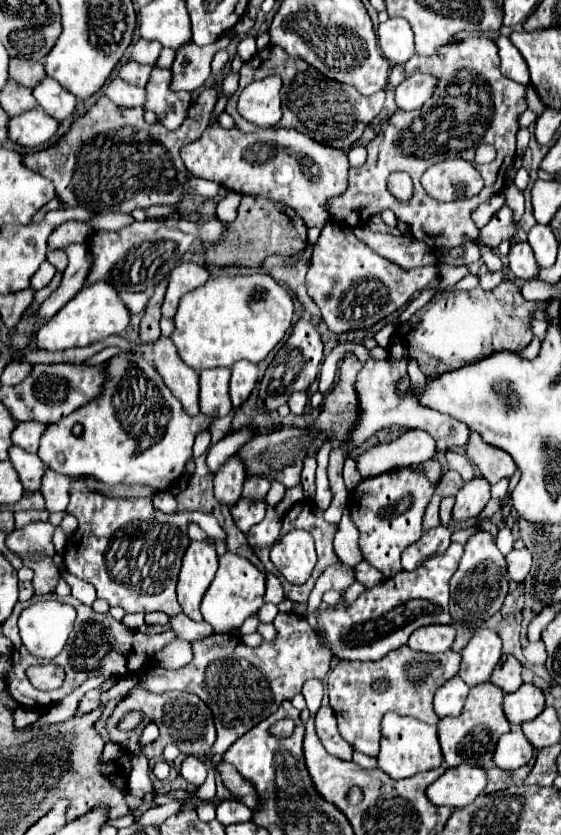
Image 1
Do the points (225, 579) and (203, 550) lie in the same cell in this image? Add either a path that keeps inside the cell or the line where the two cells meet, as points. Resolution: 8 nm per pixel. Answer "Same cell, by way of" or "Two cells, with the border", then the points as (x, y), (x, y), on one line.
Two cells, with the border (203, 620), (202, 612), (200, 609), (201, 602), (203, 596), (205, 595), (206, 589), (208, 589), (210, 583), (214, 580), (219, 565), (219, 558)

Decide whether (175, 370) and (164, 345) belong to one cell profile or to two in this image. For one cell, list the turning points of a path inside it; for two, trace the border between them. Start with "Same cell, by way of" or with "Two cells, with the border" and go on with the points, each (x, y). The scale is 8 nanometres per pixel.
Same cell, by way of (169, 357)

